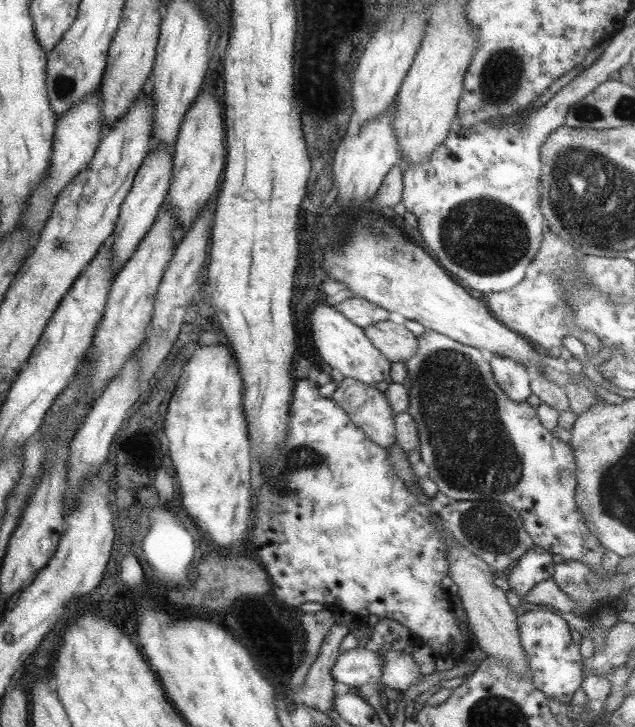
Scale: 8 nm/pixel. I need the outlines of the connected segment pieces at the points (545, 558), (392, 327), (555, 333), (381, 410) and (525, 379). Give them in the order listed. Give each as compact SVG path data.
M534 546L518 559L517 564L504 573L504 577L509 590L516 596L525 597L538 582L551 578L553 572L551 554Z
M379 321L375 325L362 329L385 359L391 362L401 362L413 356L417 350L417 339L403 325L393 324L391 321Z
M538 274L535 278L523 277L513 288L501 292L482 294L481 300L487 305L489 312L508 330L521 335L545 355L558 356L561 339L570 331L581 332L573 321L571 309L567 307L565 293L553 275Z
M352 378L341 379L341 383L331 394L333 402L336 402L339 408L343 408L349 420L357 428L360 428L363 434L378 447L387 449L387 446L396 444L395 427L393 427L394 414L389 409L389 403L387 403L385 395L374 385L367 385L363 403L358 406L350 406L344 392L347 386L355 386L355 384L365 385Z
M491 356L488 363L492 372L493 380L507 395L509 400L515 402L525 401L531 394L529 390L530 373L523 364L517 364L511 358L503 356Z

